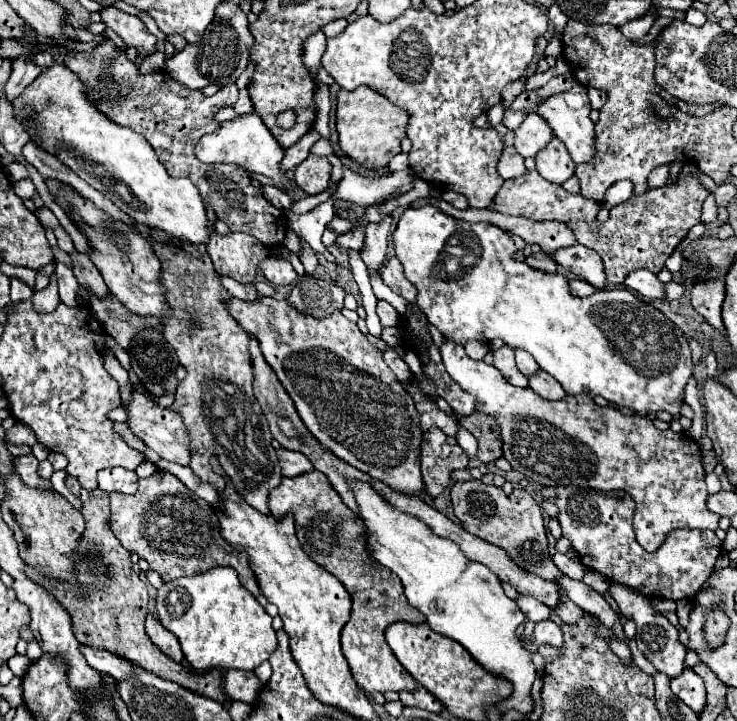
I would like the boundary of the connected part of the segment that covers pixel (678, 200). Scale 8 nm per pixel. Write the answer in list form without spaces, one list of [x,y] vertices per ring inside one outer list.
[[[685,165],[681,171],[681,181],[675,185],[665,185],[659,189],[647,189],[643,195],[631,195],[627,201],[615,205],[609,211],[609,221],[571,221],[567,227],[575,233],[577,243],[595,249],[605,265],[607,283],[623,285],[625,277],[637,269],[649,269],[659,273],[665,267],[667,257],[675,251],[689,229],[701,223],[701,205],[709,191],[691,177],[695,165]]]

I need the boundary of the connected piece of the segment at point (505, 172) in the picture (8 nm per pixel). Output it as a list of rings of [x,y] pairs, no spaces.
[[[505,147],[505,149],[503,149],[503,155],[501,155],[501,159],[499,159],[497,171],[499,171],[499,175],[501,175],[503,179],[513,179],[513,177],[523,175],[523,171],[525,171],[523,157],[521,157],[513,147]]]

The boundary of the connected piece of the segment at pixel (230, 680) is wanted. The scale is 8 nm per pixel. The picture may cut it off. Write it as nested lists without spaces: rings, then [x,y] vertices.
[[[231,669],[225,675],[225,693],[235,699],[235,701],[245,701],[245,703],[253,703],[263,687],[263,683],[255,677],[253,671],[237,671]]]

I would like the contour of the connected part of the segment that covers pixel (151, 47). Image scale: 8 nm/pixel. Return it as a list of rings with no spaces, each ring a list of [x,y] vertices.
[[[103,7],[101,17],[103,17],[103,23],[109,29],[113,29],[125,41],[127,47],[137,49],[139,59],[145,59],[157,51],[157,37],[147,31],[147,27],[139,17],[117,11],[113,7]]]

